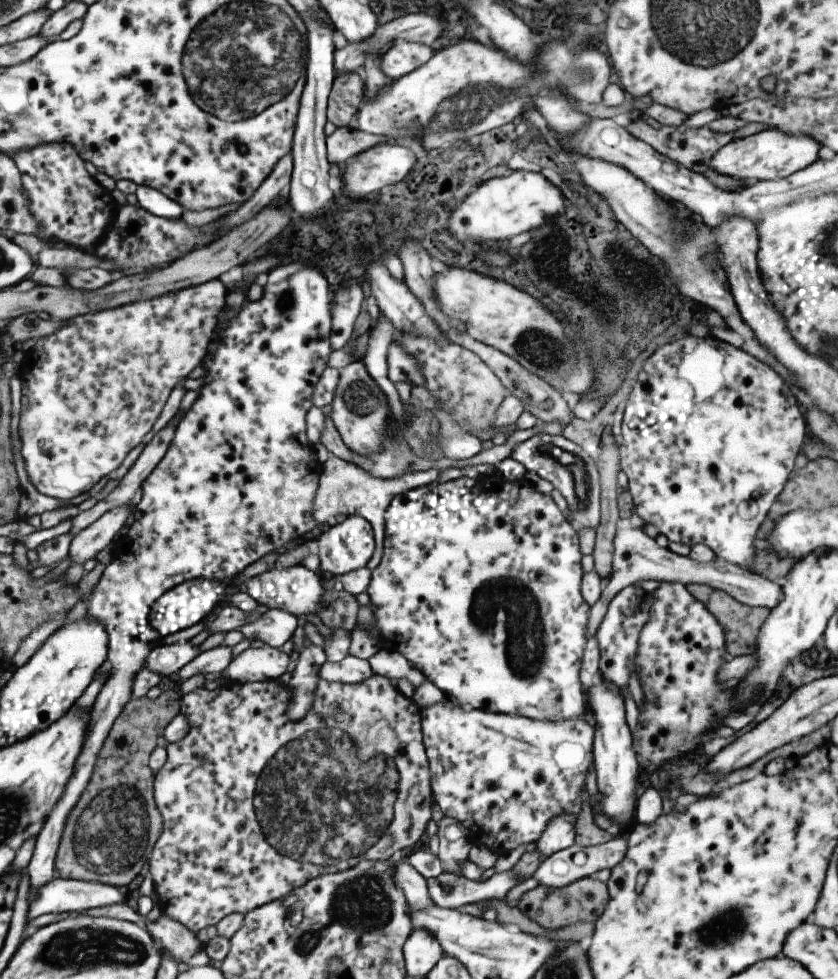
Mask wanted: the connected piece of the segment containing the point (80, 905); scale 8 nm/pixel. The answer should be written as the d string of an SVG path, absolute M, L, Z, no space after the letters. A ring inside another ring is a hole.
M56 876L51 882L40 886L35 894L29 902L30 918L49 913L86 914L87 910L99 906L126 902L120 888L113 885Z

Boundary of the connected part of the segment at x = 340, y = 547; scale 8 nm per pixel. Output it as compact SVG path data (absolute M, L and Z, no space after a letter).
M350 515L346 520L319 535L315 543L320 559L319 568L340 578L343 574L364 568L372 558L374 554L373 526L362 516Z

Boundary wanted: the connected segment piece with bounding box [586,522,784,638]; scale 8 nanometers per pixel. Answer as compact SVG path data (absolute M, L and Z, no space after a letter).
M621 522L613 540L615 546L613 552L613 571L610 581L604 585L602 594L596 604L590 607L588 616L588 634L587 638L592 638L597 634L600 623L606 612L612 598L623 588L635 585L642 580L659 580L661 583L678 582L687 586L689 584L706 584L730 594L734 600L750 605L751 607L764 607L774 610L780 604L784 592L781 586L774 581L762 578L758 573L754 574L749 570L734 563L713 558L707 563L698 562L687 556L681 556L668 548L662 548L656 543L656 539L650 538L641 528L633 528L627 523Z

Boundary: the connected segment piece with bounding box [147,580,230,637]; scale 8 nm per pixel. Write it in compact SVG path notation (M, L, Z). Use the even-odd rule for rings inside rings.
M192 581L177 585L175 588L164 592L149 609L147 623L149 629L156 632L160 637L174 634L179 630L190 628L201 622L214 606L219 603L221 596L227 590L230 583L216 583L215 581Z

